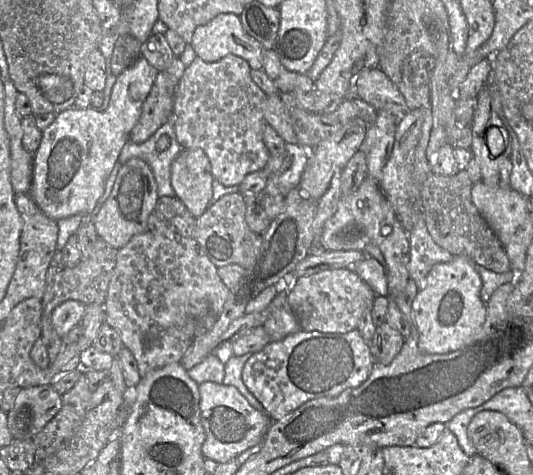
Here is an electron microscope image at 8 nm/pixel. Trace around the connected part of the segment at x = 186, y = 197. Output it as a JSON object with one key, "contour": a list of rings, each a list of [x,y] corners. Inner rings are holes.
{"contour":[[[199,148],[182,149],[171,164],[175,196],[189,212],[200,217],[211,204],[213,175],[209,158]]]}

